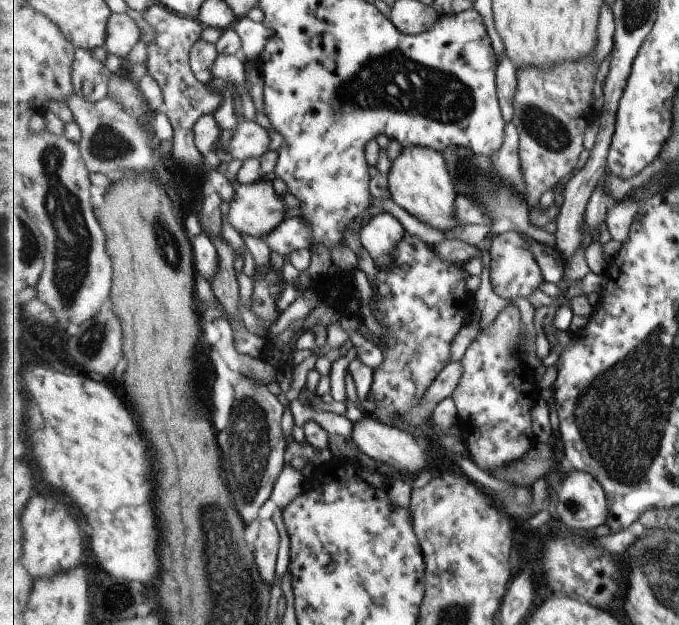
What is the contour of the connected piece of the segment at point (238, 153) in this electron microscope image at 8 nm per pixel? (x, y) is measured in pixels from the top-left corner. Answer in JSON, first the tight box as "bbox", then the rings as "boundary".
{"bbox":[228,120,270,161],"boundary":[[[253,120],[241,122],[228,142],[228,152],[234,160],[245,161],[249,158],[261,158],[269,151],[270,132]]]}

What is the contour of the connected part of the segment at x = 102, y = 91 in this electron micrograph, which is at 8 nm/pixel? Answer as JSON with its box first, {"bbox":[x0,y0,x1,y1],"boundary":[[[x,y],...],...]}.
{"bbox":[73,48,109,102],"boundary":[[[78,48],[73,64],[74,92],[90,102],[99,102],[108,96],[109,76],[105,62],[95,57],[93,49]]]}

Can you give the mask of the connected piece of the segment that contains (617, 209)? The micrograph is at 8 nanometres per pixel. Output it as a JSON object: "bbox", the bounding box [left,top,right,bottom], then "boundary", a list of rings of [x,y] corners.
{"bbox":[607,198,640,244],"boundary":[[[631,198],[617,201],[610,207],[607,214],[607,230],[612,239],[625,244],[625,240],[630,238],[630,231],[640,212],[639,202]]]}

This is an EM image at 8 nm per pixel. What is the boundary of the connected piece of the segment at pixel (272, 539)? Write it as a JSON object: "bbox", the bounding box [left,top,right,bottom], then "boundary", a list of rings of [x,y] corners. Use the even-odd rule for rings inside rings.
{"bbox":[254,519,281,586],"boundary":[[[270,519],[261,521],[254,554],[257,567],[268,586],[271,586],[277,578],[275,562],[279,556],[279,542],[281,542],[281,534],[277,524]]]}

